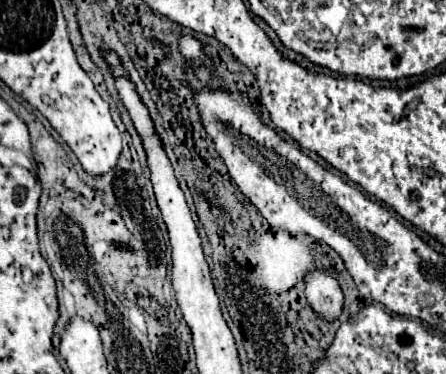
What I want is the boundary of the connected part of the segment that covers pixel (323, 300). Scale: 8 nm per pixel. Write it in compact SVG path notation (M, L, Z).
M314 271L306 275L306 297L316 313L324 319L338 319L342 313L344 295L334 277Z

